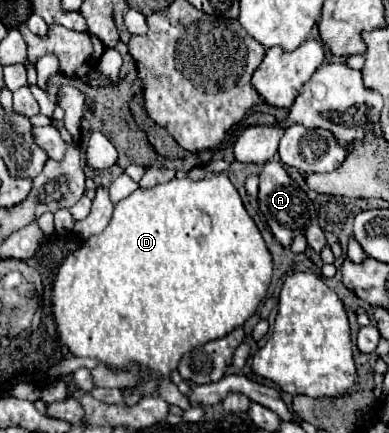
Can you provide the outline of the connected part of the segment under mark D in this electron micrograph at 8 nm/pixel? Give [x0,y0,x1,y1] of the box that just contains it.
[52,174,274,406]

